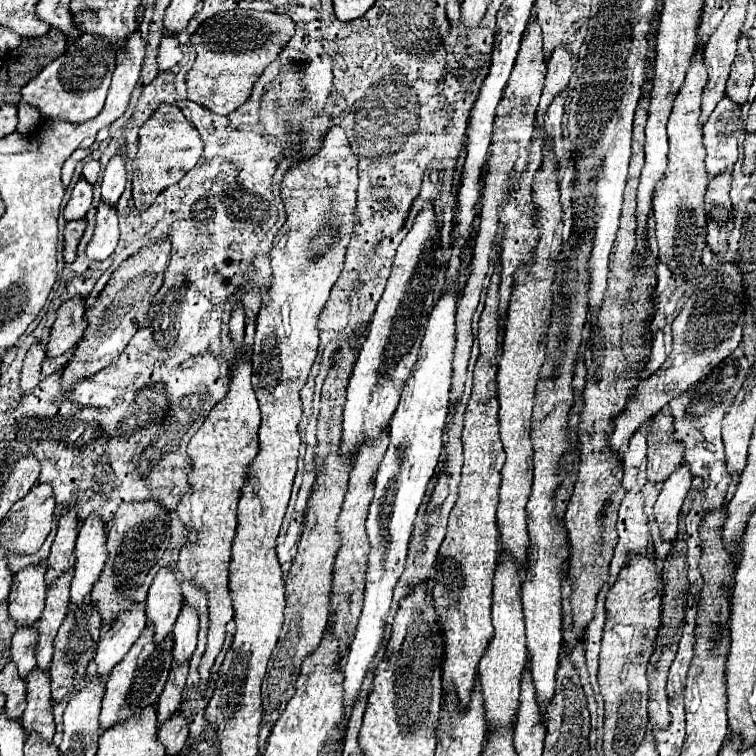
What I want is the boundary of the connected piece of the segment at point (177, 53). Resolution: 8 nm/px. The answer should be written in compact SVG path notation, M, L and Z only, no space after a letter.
M169 35L161 39L161 47L159 47L159 55L157 55L157 63L159 63L159 71L167 71L173 65L177 65L183 59L183 51L179 49L179 37L177 35Z

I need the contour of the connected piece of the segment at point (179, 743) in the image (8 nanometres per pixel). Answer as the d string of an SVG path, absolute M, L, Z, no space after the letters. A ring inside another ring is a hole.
M181 711L171 715L169 721L159 727L159 739L167 747L167 755L177 755L183 749L187 735L189 735L189 721L183 717Z

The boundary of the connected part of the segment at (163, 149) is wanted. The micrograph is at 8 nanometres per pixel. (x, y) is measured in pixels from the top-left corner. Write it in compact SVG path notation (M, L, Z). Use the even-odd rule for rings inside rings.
M163 103L155 115L141 127L139 131L139 151L133 159L135 177L133 177L133 201L139 211L145 211L153 205L155 197L181 181L187 171L191 171L203 151L203 141L199 137L199 131L187 121L187 117L181 113L179 107Z

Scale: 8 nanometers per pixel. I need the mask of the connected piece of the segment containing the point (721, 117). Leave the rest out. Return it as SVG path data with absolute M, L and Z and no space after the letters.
M725 95L703 125L703 143L707 149L705 163L709 177L719 175L723 169L727 169L727 165L733 165L737 161L737 143L741 129L741 107Z

